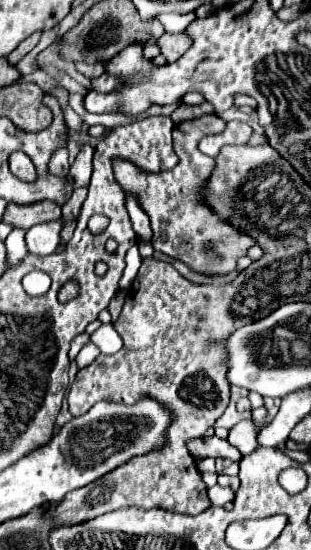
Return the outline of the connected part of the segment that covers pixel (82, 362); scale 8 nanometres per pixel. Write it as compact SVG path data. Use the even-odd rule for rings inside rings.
M89 342L82 350L78 353L75 361L79 369L85 368L90 365L100 353L94 353L94 344Z

